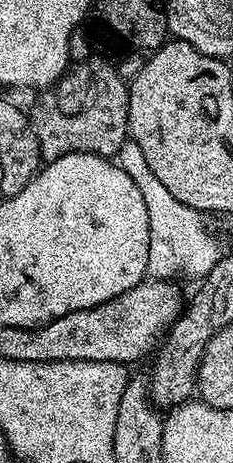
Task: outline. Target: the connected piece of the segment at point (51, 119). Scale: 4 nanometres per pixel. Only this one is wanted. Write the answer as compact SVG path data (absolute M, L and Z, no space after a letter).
M92 56L72 65L54 86L44 89L43 94L29 106L31 127L37 136L39 153L44 159L60 158L66 154L96 154L114 159L129 139L127 117L129 116L128 83L103 58Z

